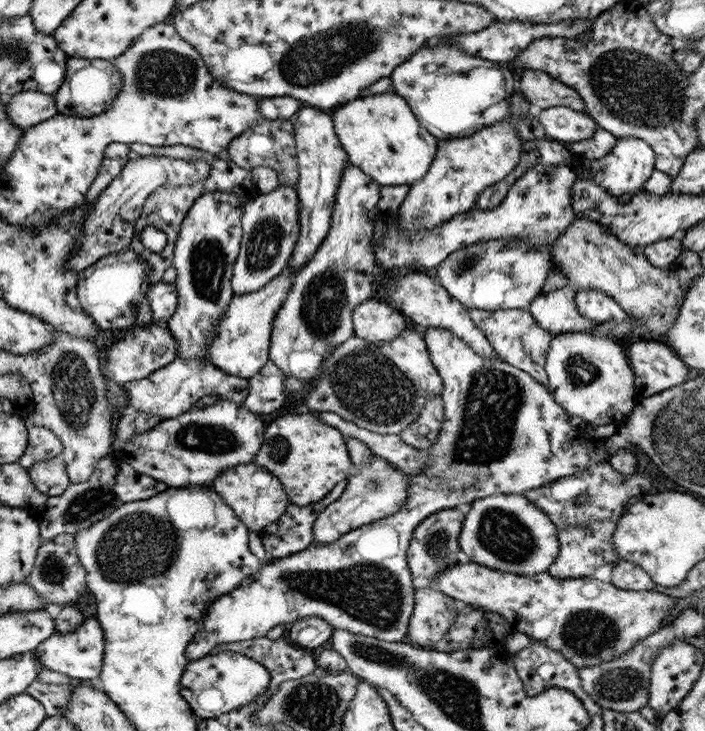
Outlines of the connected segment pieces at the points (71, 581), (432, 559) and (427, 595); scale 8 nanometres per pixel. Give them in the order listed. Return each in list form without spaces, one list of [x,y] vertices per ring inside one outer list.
[[[61,534],[37,547],[33,568],[23,581],[39,595],[39,598],[42,598],[45,604],[54,603],[59,606],[68,604],[85,590],[84,568],[78,561],[73,543],[73,535]]]
[[[457,506],[433,512],[417,523],[406,550],[406,563],[411,577],[425,578],[432,585],[438,572],[454,564],[470,561],[458,544],[458,534],[465,515],[465,508]]]
[[[434,586],[415,589],[406,641],[420,648],[431,648],[452,627],[458,609],[456,601]]]

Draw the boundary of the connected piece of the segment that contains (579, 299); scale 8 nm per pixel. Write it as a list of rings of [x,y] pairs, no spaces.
[[[576,290],[574,291],[574,302],[576,309],[585,320],[593,320],[598,324],[607,322],[621,323],[628,316],[621,310],[609,296],[601,290]]]

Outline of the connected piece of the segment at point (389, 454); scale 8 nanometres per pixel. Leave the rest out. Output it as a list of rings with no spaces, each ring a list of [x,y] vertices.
[[[327,412],[316,413],[324,423],[335,427],[344,438],[353,437],[366,444],[373,455],[386,458],[402,470],[403,473],[411,476],[421,472],[426,465],[426,449],[416,449],[405,444],[400,439],[400,435],[380,435],[359,428],[354,424],[345,422],[339,415]]]

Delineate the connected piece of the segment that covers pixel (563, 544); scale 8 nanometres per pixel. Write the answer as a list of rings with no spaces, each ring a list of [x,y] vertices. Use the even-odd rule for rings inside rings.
[[[607,519],[590,522],[590,525],[569,525],[558,530],[559,550],[555,560],[548,566],[547,572],[558,579],[573,579],[589,576],[593,570],[603,564],[614,564],[618,560],[617,551],[614,551],[611,536],[616,523]]]

